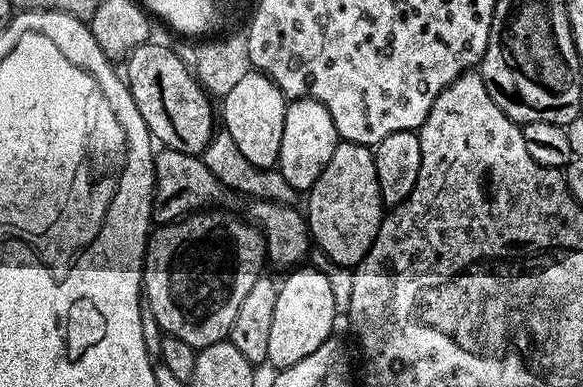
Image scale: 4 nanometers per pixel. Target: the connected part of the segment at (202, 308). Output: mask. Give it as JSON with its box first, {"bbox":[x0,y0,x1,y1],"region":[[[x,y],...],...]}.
{"bbox":[142,208,267,348],"region":[[[207,208],[177,222],[159,225],[149,235],[146,260],[142,263],[144,302],[152,310],[163,335],[184,340],[184,344],[195,348],[229,339],[240,303],[263,273],[262,262],[267,261],[266,240],[257,225],[218,209]]]}

